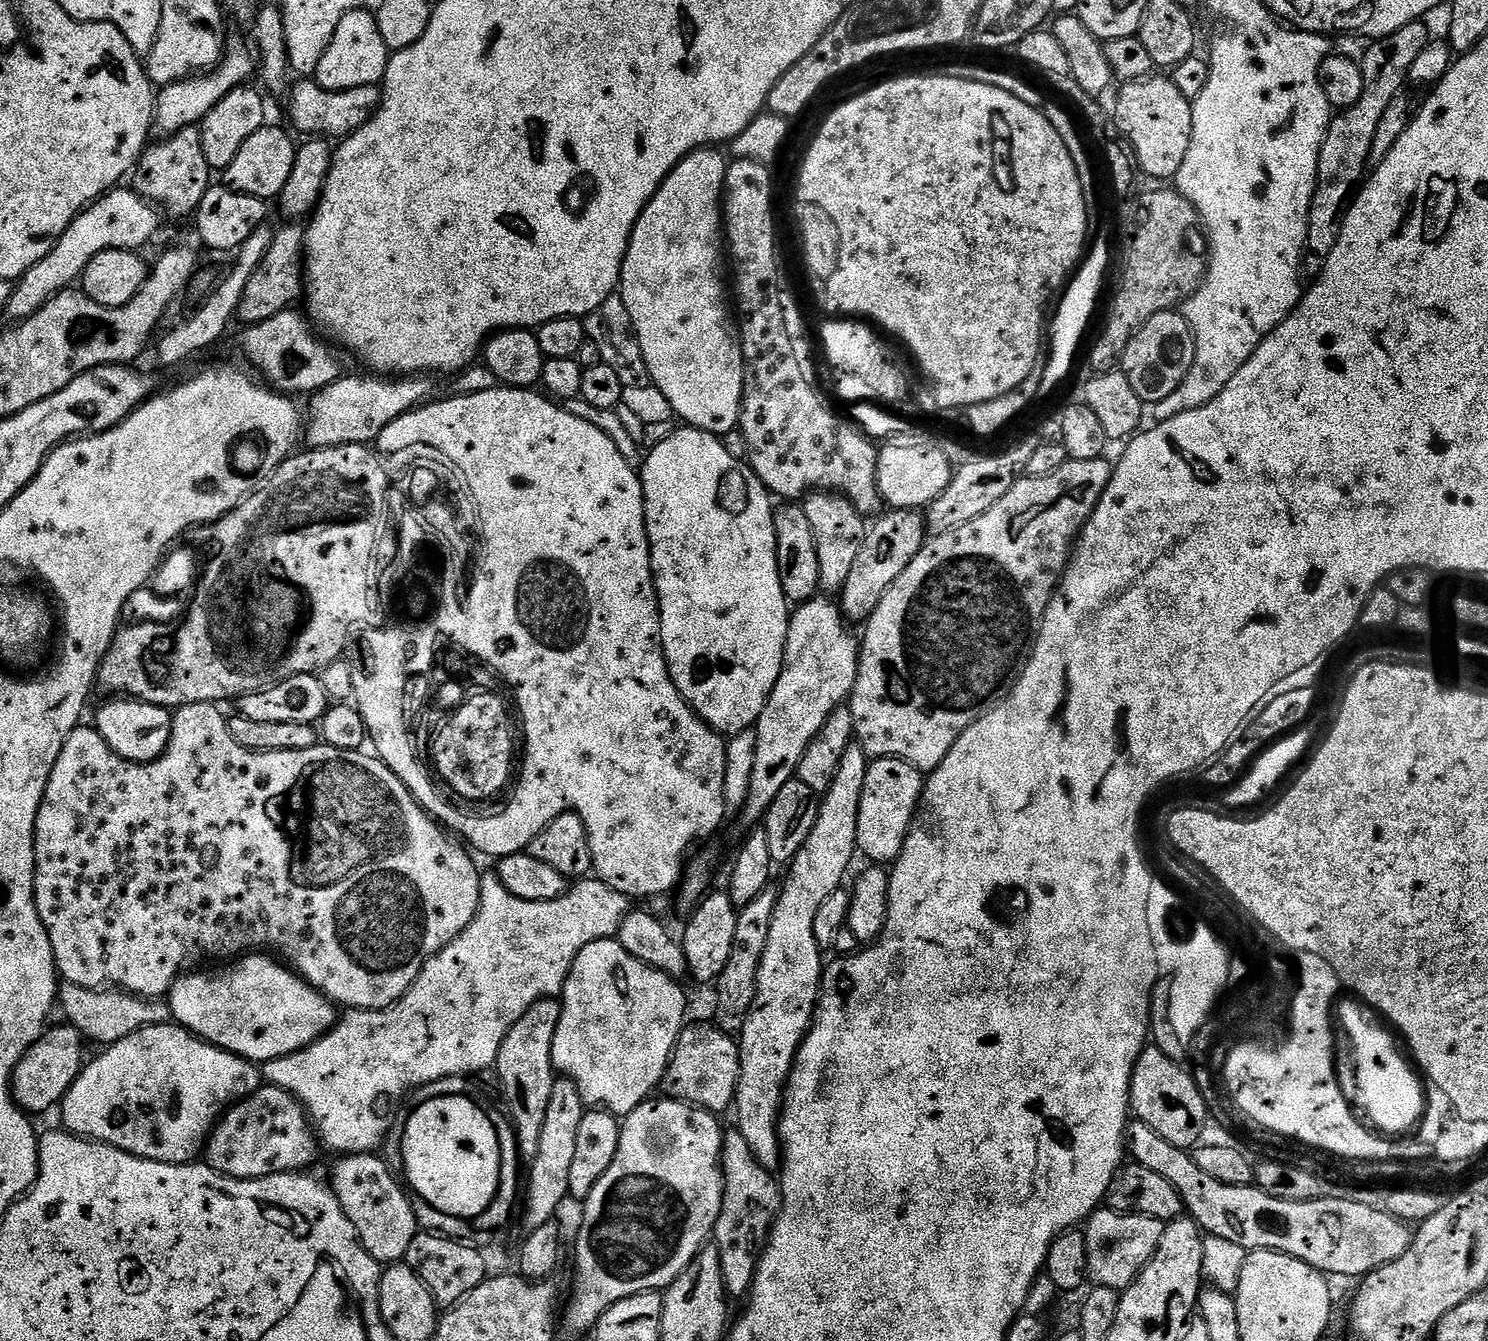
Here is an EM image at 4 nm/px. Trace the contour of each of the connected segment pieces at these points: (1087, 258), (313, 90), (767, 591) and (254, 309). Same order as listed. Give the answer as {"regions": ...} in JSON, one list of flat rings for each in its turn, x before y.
{"regions":[[[1100,244,1083,257,1078,271,1071,277,1067,285,1068,293,1056,312,1056,321,1050,324,1050,340,1052,336,1052,357,1047,357,1044,365,1044,384,1056,388,1072,372,1072,363,1076,360,1076,351,1080,348,1080,339,1088,328,1088,319,1096,308,1096,295,1100,292,1100,283,1104,280,1104,271,1108,268,1108,248]],[[300,78,291,85,288,96,288,116,292,124,308,138,331,138,339,142,351,132,357,132,362,125,372,120,380,105,380,88,377,85,354,86,354,90,326,90,312,78]],[[680,426,666,442,647,453,642,464,644,482,644,521,648,531,648,545,652,555,652,578,656,582,656,599,660,602,660,645,668,663,668,673,683,694,685,702,696,711,697,716,718,733,731,738,739,732,749,731,759,720,784,665,784,651,788,641,790,602,782,590,776,557,776,531,774,530,774,500,763,482,757,478,743,459,740,460,724,445,721,437,703,432,701,428]],[[288,222,285,228,276,228,272,233,270,250,262,258,258,270,250,274,250,282,246,282,246,290,242,290,242,302,236,311,239,323,247,326,266,322,274,318,274,314,287,312,293,307,296,299,301,299,304,291,304,233,299,223]]]}

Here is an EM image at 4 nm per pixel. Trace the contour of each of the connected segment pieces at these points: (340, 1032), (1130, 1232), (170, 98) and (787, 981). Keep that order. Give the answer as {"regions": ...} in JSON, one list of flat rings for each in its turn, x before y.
{"regions":[[[495,874,485,875,480,882,480,908,470,922,470,926,466,926,466,930,462,930,462,934,453,944,448,944,437,956,432,956,424,963,424,969,418,974,412,989,401,1000,397,1000,390,1008,352,1010,344,1014,348,1016,341,1015,326,1035,314,1041,303,1052,295,1052,277,1060,267,1061,262,1068,263,1079,269,1085,285,1088,304,1105,307,1115,313,1121,318,1122,318,1136,323,1147,325,1144,330,1151,336,1152,335,1154,375,1153,381,1147,384,1136,390,1130,397,1109,413,1089,422,1087,426,1083,438,1082,450,1076,471,1077,472,1072,480,1072,483,1068,491,1069,496,1063,496,1055,500,1052,504,1035,512,1029,514,1022,518,1022,518,1018,522,1018,522,1014,526,1014,526,1010,530,1010,530,1006,534,1006,536,1000,559,997,564,991,566,978,574,966,574,958,578,958,578,954,583,948,590,946,590,942,613,939,619,933,620,924,624,921,624,915,629,910,629,897,618,894,613,888,602,883,599,878,581,879,565,896,559,896,557,900,526,902,522,898,514,898,514,894,510,894,510,890,506,890,506,886,502,886,502,882]],[[1093,1212,1082,1228,1086,1242,1088,1280,1097,1288,1129,1288,1140,1271,1152,1261,1152,1256,1160,1245,1164,1226,1165,1221,1137,1216,1131,1212]],[[229,39,224,49,223,56,220,57,219,64,215,68,194,76,189,76,187,80,179,80,176,84,166,84,159,89,156,97,156,118,154,128,161,137,173,136,178,130,190,128,199,125,206,114,210,114,210,110,214,110,214,106,218,106,218,102,222,102,222,98,226,98,226,94,230,94,230,90,245,87,249,83,248,80,257,71,258,64,254,59,254,52,247,43,243,44,240,40]],[[855,742,842,754,838,774,834,774,830,790,823,793,814,830,810,830,804,848,798,850,792,863,787,865,788,878,777,897,770,922,754,1002,738,1034,740,1073,734,1101,735,1127,742,1138,746,1138,754,1158,770,1173,775,1173,782,1164,780,1113,784,1093,796,1055,812,1027,826,967,825,961,820,961,822,949,818,938,814,938,814,918,818,918,822,902,845,883,844,875,852,864,852,855,857,855,858,806,862,802,862,786,866,786,869,763,870,757]]]}

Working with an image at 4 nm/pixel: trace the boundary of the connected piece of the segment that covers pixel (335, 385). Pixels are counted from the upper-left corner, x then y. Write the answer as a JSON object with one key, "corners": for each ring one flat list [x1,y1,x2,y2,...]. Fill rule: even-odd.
{"corners":[[364,374,368,376,348,376,341,375,340,379,335,380,330,386,320,388,311,393,306,408,306,423,302,428,302,436,306,441,307,447,314,448,337,448,338,446,350,446,351,444,371,445,398,418,403,412,410,412,413,408,421,407,433,395,431,379,425,378,420,374,408,374,403,378,381,378,376,374]]}

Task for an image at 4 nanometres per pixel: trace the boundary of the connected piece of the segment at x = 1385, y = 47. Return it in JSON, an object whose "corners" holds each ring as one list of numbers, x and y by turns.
{"corners":[[1424,22,1407,24,1402,26,1402,30,1394,30,1394,34,1373,39,1369,43,1372,45,1364,52,1364,60,1359,61,1362,70,1362,98,1358,98,1354,106,1343,109,1328,121,1328,133,1322,142,1318,158,1317,188,1308,215,1306,268,1312,274,1319,273,1322,261,1328,257,1330,250,1334,250,1338,234,1342,234,1344,219,1354,193,1365,179,1370,150,1374,146,1374,134,1378,130,1378,122,1382,122,1382,114,1386,114,1386,106,1390,106,1390,102,1394,102,1394,98,1405,91,1404,84,1409,83,1410,66,1414,66,1414,58,1426,50,1429,42,1430,35,1428,36]]}

